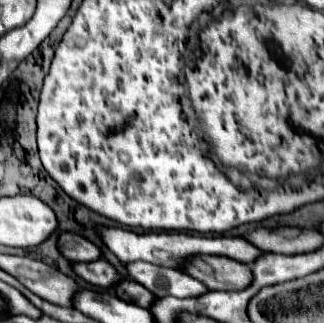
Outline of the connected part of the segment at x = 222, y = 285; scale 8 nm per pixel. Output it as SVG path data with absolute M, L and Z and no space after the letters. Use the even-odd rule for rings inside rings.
M193 255L193 259L189 259L189 263L179 269L201 279L205 287L213 291L239 291L245 289L253 279L251 267L245 263L217 255Z

